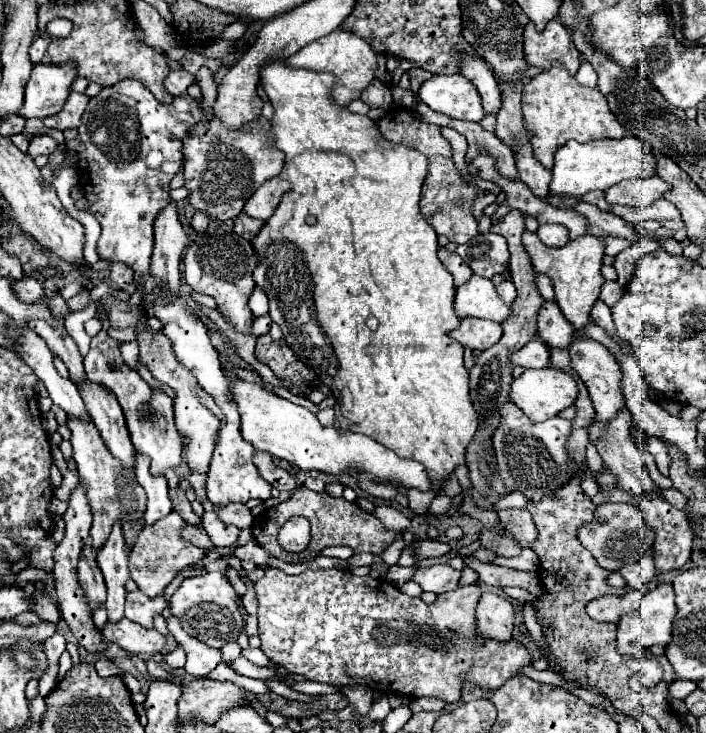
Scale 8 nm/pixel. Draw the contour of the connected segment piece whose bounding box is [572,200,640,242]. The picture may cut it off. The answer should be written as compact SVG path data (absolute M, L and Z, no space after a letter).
M578 200L578 202L572 206L572 210L576 210L578 214L582 214L582 216L586 218L586 222L588 222L586 230L588 230L590 234L620 236L620 238L630 238L630 240L634 240L634 242L640 240L640 238L636 236L636 232L632 230L632 226L630 226L630 236L626 236L626 234L628 234L628 226L626 226L626 222L624 222L620 216L610 214L610 212L602 212L602 210L600 210L598 206L594 206L594 204L588 204L588 202L584 202L584 200Z

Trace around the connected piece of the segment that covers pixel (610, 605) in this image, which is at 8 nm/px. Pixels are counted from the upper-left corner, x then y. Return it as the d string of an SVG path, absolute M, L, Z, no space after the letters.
M630 590L624 596L602 596L602 598L596 598L586 606L586 612L596 622L618 624L620 616L624 612L630 612L630 610L638 608L638 602L642 602L642 592Z

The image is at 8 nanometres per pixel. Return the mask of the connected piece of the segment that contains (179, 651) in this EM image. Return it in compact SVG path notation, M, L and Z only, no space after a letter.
M178 646L174 651L163 655L165 662L173 670L183 668L186 662L186 653L181 646Z

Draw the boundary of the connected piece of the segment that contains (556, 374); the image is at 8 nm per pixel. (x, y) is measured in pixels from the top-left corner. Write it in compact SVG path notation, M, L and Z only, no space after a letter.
M546 366L540 370L526 370L522 376L518 376L512 382L510 388L510 396L512 402L524 410L524 414L534 420L534 422L542 422L548 420L552 416L556 416L560 410L572 406L578 398L578 382L572 374L564 372L564 370L556 370L554 366Z

